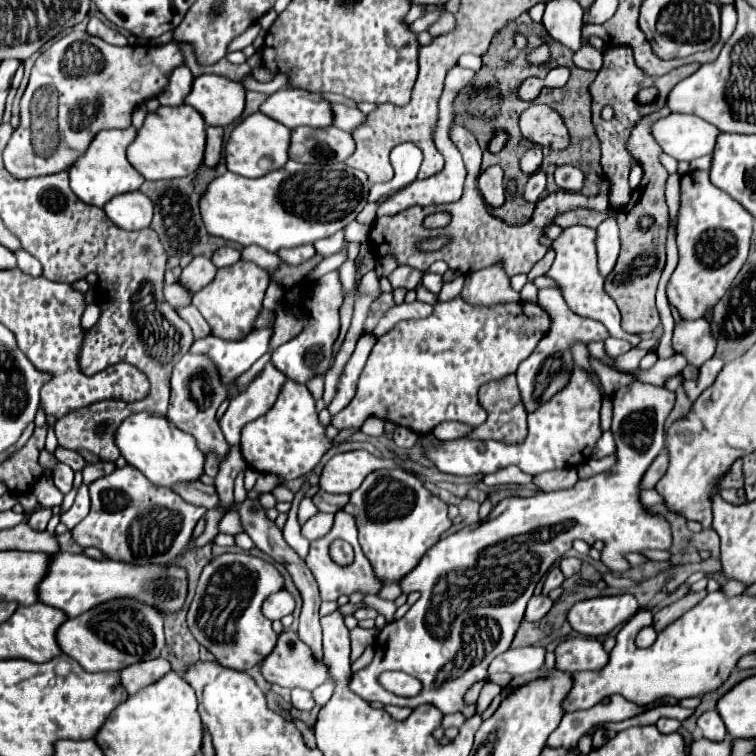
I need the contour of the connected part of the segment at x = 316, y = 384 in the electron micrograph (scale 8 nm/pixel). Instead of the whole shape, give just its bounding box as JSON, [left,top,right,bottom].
[306,375,324,401]

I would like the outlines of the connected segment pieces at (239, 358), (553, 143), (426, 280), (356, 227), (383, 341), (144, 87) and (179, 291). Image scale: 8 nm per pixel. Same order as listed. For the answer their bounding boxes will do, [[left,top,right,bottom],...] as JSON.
[[190,327,272,385],[520,105,568,151],[422,273,444,293],[344,221,369,242],[332,297,550,435],[4,31,184,179],[164,285,190,307]]

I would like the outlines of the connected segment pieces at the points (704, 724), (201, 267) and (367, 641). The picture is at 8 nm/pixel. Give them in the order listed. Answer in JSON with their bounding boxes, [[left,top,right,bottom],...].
[[698,711,726,741],[180,257,216,291],[350,627,378,663]]

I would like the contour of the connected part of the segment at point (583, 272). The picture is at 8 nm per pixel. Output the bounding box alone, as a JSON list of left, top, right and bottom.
[548,225,640,347]

